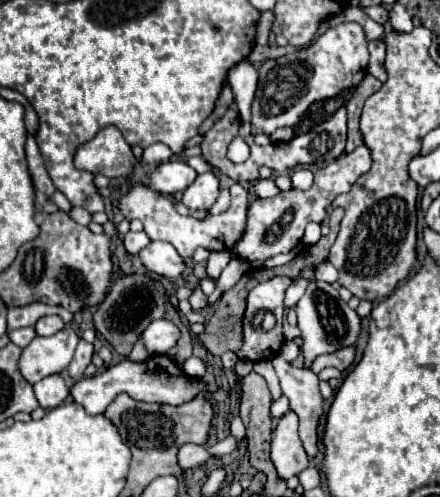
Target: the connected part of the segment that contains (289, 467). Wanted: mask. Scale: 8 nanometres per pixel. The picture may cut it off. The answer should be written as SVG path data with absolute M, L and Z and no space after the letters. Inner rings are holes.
M292 410L280 418L272 432L272 462L284 480L300 474L310 464L298 436L298 418Z

